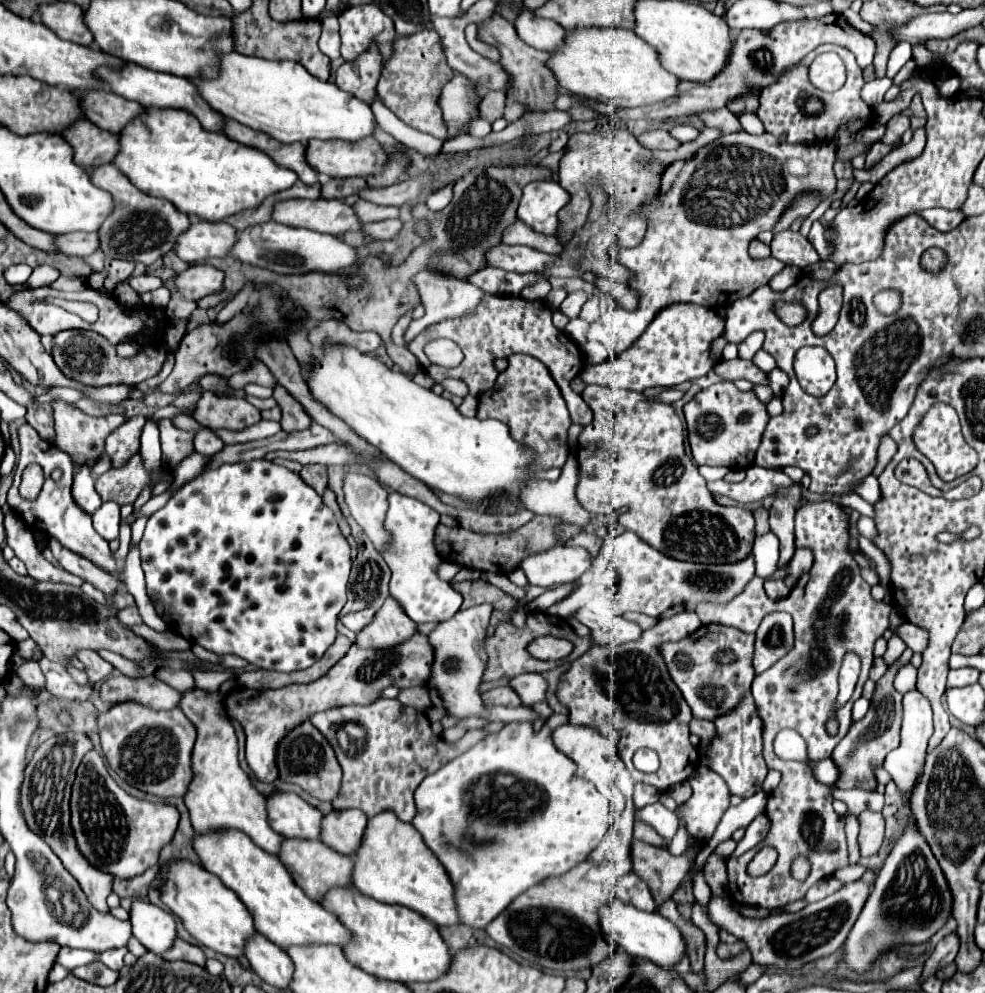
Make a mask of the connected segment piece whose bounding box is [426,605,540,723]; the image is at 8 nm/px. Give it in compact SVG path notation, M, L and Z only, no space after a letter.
M478 605L470 607L466 611L458 611L450 621L440 623L430 635L428 641L434 649L434 663L432 673L426 683L428 691L432 693L432 701L438 707L444 707L448 715L452 717L482 717L490 721L502 721L502 723L514 723L514 721L530 721L534 723L540 719L540 715L530 707L488 707L484 705L480 697L480 683L482 675L488 663L486 653L486 629L490 623L492 605Z

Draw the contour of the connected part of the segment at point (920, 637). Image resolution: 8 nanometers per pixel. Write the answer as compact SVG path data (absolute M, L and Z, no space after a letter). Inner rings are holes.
M904 623L898 627L898 635L904 639L904 643L914 651L914 653L924 653L928 645L928 631L914 625L914 623Z

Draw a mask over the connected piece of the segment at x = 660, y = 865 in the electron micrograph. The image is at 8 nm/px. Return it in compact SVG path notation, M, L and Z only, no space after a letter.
M634 839L634 873L646 881L650 893L660 907L666 899L670 899L688 873L688 859L684 855L672 855L668 847L656 847L644 841Z

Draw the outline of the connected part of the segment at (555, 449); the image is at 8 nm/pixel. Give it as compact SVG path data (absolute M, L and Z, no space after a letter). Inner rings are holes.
M524 354L508 357L508 369L502 371L494 387L478 397L478 419L498 419L510 427L516 441L528 443L536 449L542 467L562 467L568 459L568 427L572 425L566 401L545 365Z

